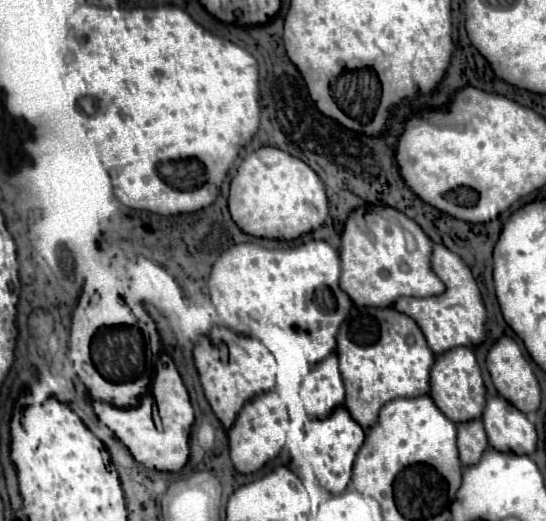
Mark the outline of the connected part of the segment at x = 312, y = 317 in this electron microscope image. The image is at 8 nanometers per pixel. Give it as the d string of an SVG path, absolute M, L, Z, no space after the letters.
M312 239L294 249L264 249L254 243L240 243L218 257L210 273L208 289L228 329L238 331L242 317L274 321L274 325L298 337L308 361L314 365L336 349L336 333L352 309L350 297L340 289L338 281L340 259L336 249L326 241Z

